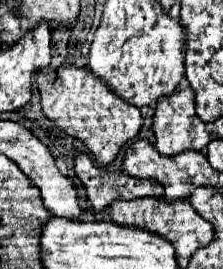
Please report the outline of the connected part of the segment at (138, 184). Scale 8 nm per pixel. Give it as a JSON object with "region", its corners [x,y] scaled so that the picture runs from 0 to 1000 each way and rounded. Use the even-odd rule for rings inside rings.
{"region":[[[368,569],[332,576],[332,636],[368,688],[386,695],[386,725],[430,784],[475,777],[511,740],[610,740],[610,732],[726,732],[735,695],[700,688],[691,665],[592,665],[547,636],[484,636]]]}

